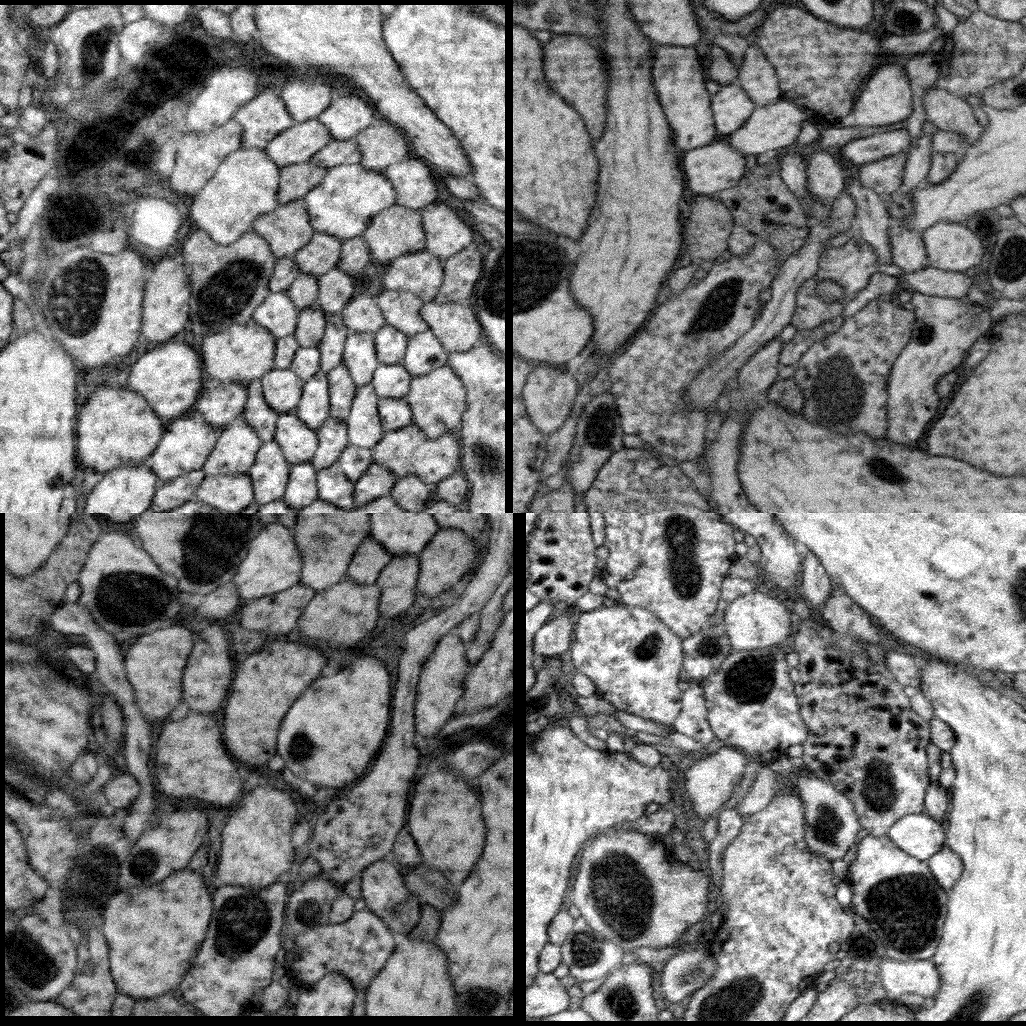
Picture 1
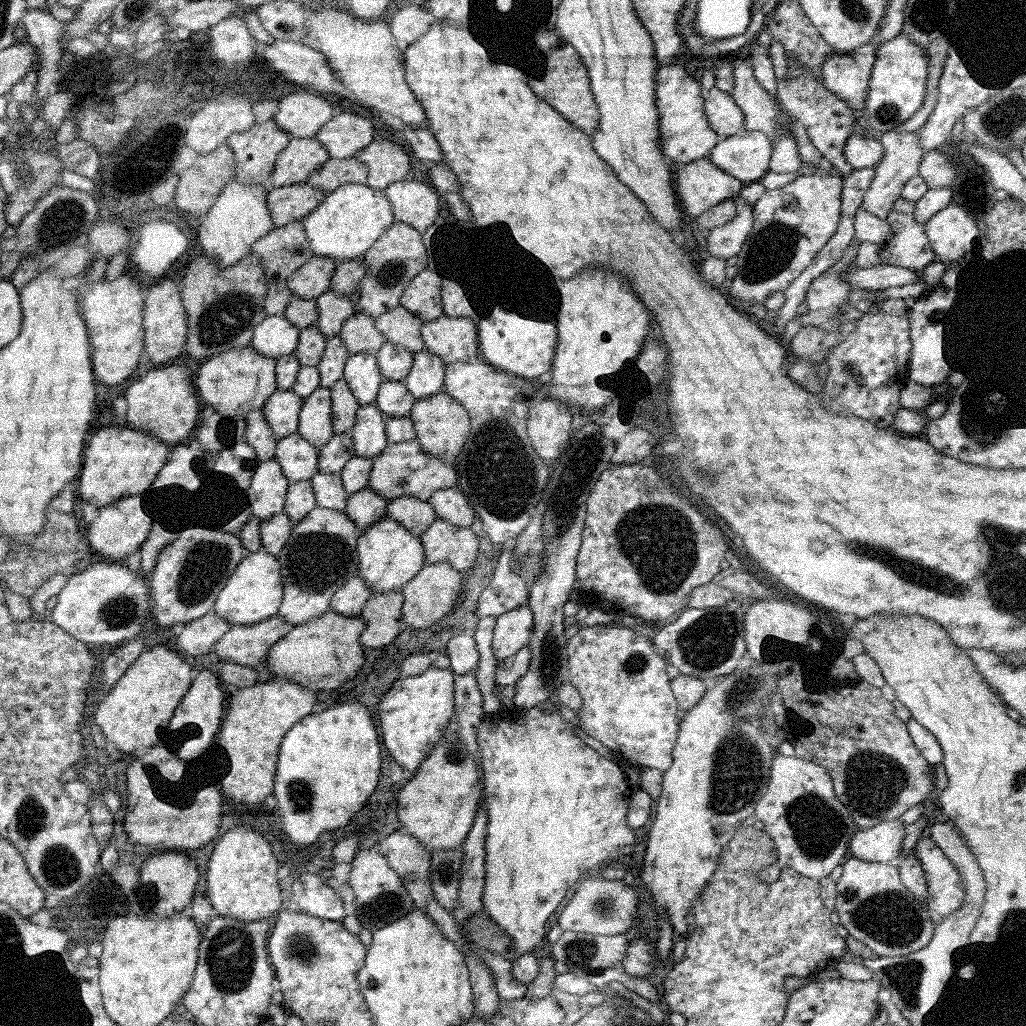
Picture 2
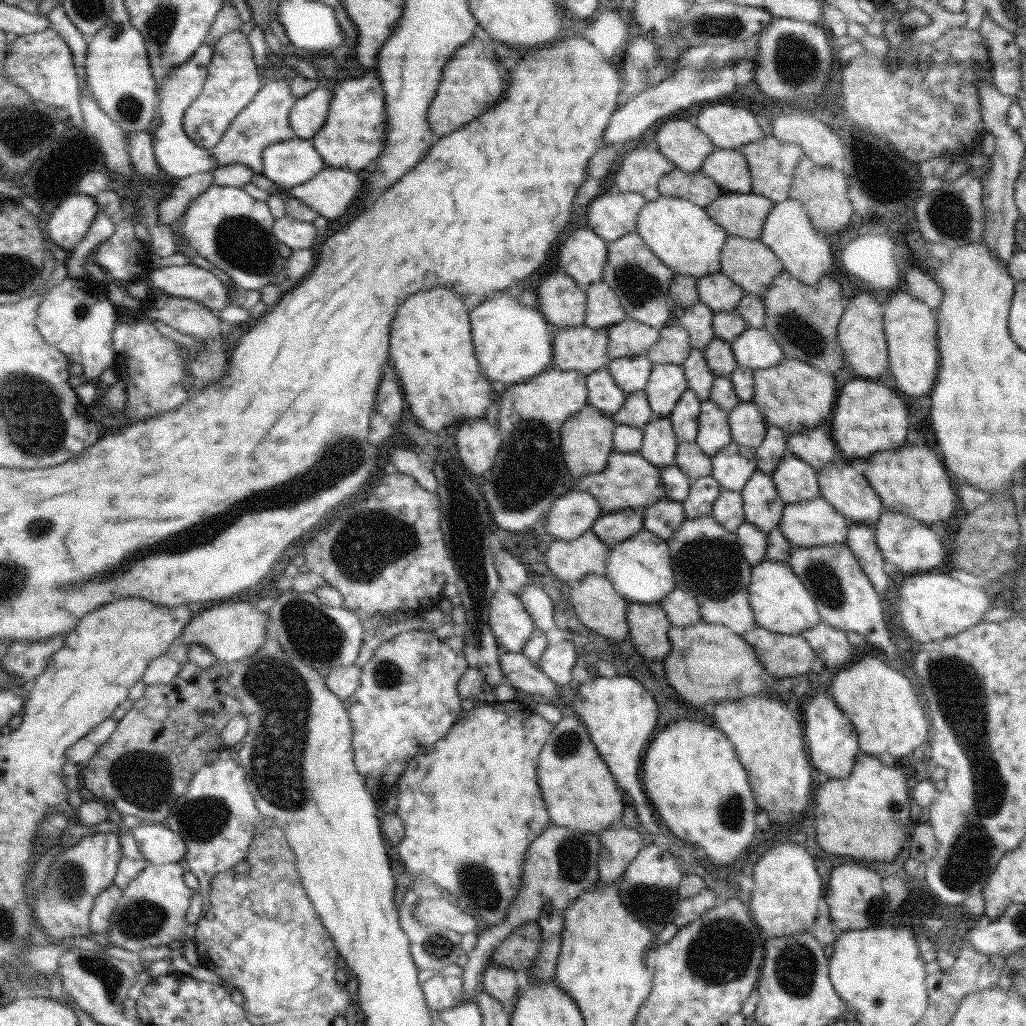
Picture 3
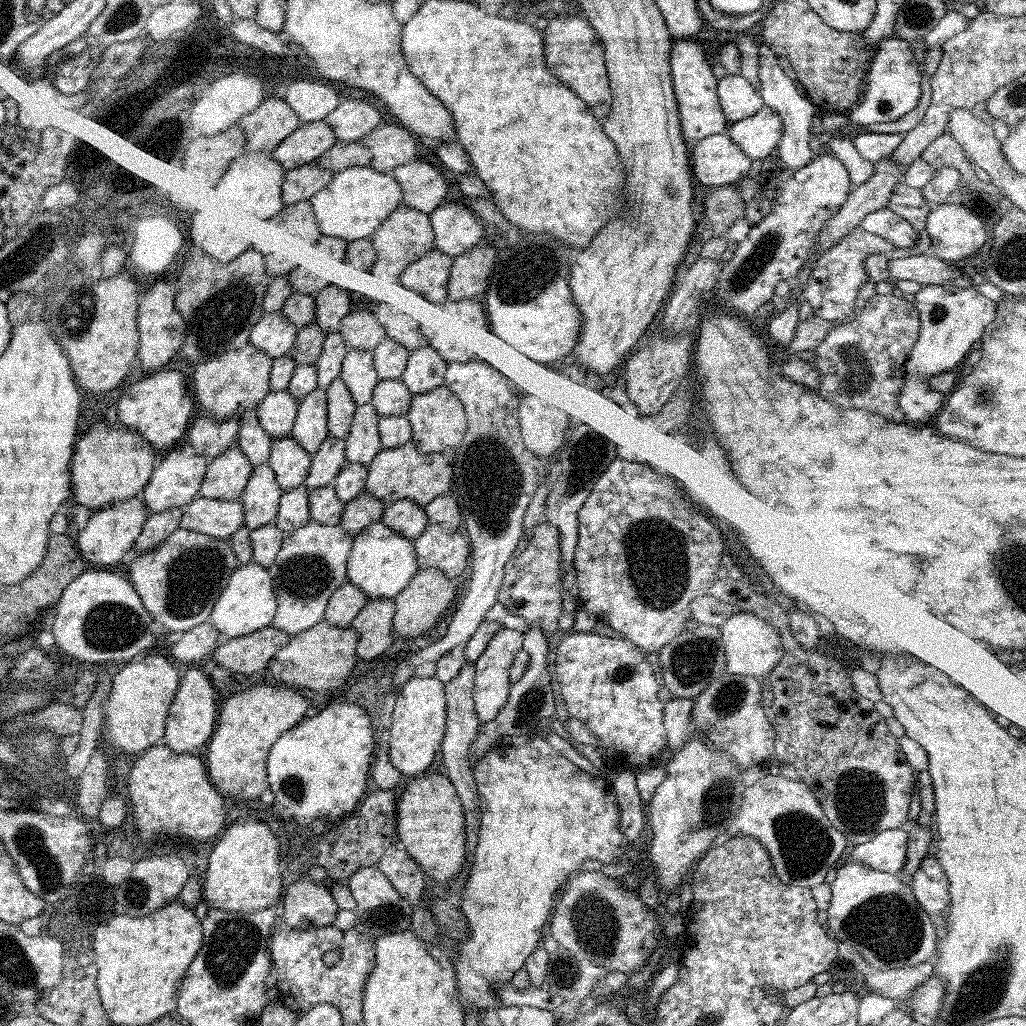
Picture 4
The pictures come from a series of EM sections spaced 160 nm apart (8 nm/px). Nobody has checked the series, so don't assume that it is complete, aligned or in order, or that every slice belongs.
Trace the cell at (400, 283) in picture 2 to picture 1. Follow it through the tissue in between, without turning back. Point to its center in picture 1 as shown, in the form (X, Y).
(398, 231)

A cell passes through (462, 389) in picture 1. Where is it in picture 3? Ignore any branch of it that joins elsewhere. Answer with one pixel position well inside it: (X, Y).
(587, 438)

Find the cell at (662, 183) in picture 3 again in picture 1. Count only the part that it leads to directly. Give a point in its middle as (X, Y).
(347, 152)

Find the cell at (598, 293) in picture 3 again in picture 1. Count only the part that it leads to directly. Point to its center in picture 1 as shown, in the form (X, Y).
(422, 273)

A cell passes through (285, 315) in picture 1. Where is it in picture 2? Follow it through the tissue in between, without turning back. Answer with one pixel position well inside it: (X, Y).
(276, 337)

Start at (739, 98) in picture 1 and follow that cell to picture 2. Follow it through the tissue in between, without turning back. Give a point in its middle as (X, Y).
(724, 116)

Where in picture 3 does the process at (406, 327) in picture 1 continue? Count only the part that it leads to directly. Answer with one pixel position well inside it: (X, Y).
(627, 338)

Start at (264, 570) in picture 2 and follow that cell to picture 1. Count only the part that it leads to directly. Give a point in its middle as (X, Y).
(274, 565)

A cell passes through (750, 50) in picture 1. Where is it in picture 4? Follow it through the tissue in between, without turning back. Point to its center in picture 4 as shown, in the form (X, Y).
(778, 88)

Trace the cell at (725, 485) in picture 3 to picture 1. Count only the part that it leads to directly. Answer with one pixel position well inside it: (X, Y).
(299, 443)

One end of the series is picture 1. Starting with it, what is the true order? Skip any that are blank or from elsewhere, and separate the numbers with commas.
1, 4, 2, 3

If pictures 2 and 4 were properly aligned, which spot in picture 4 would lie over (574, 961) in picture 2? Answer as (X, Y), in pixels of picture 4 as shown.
(563, 978)

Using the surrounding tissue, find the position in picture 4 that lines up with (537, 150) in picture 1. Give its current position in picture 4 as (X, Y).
(546, 137)

